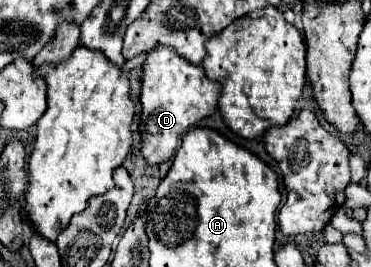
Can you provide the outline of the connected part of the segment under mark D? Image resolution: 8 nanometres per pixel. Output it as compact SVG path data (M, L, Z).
M159 46L151 50L143 62L141 76L141 156L149 166L159 166L173 158L181 136L203 118L211 116L217 108L219 84L209 80L201 66L189 64L173 48Z

